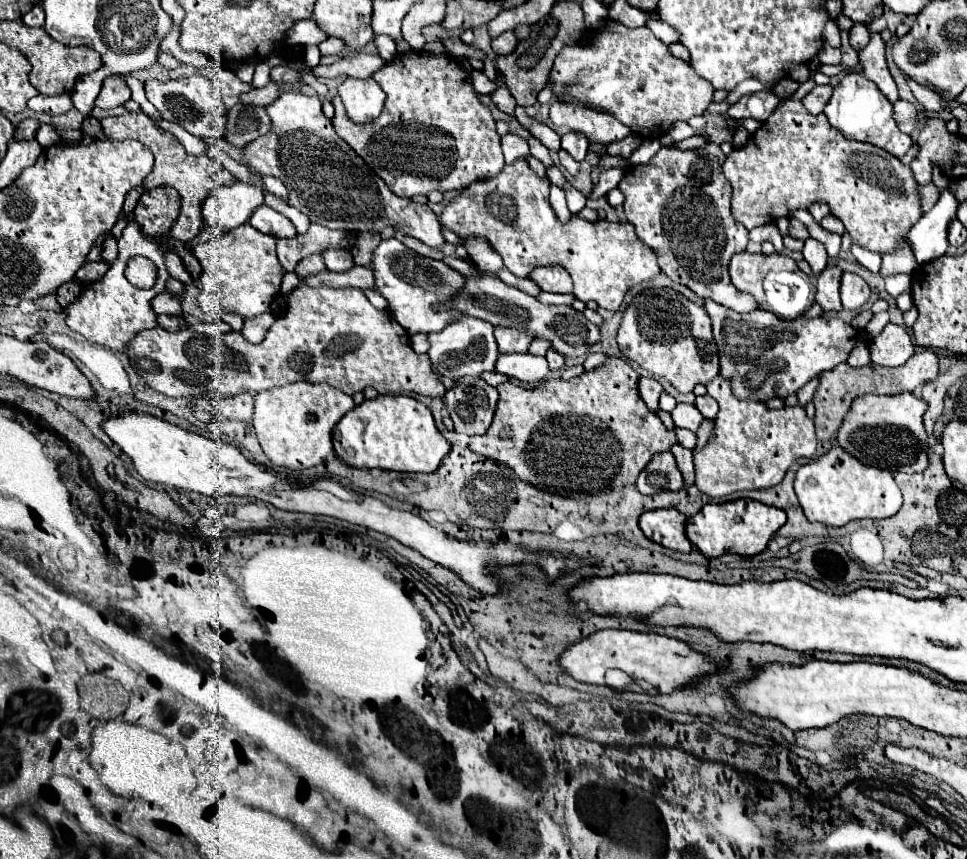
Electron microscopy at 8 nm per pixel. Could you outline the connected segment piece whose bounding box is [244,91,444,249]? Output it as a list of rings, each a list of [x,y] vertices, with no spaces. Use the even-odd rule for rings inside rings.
[[[300,91],[282,93],[272,105],[266,107],[266,111],[272,119],[272,129],[264,137],[258,137],[256,141],[252,141],[244,147],[244,161],[250,167],[254,167],[260,175],[278,177],[290,193],[290,205],[294,205],[304,215],[308,215],[308,219],[312,223],[320,223],[328,229],[340,229],[340,231],[352,229],[354,233],[382,231],[384,227],[390,225],[408,237],[420,239],[422,243],[426,243],[430,247],[442,249],[444,237],[440,233],[440,223],[438,223],[438,217],[434,215],[434,211],[428,205],[420,205],[420,203],[412,203],[410,199],[396,197],[386,187],[386,183],[374,171],[370,171],[370,167],[364,163],[364,159],[358,157],[350,149],[350,145],[346,145],[336,135],[334,125],[330,123],[330,119],[324,117],[324,113],[320,109],[318,97],[310,97]]]

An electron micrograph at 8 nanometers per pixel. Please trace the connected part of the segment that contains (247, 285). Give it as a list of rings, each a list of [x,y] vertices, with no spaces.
[[[244,223],[222,239],[196,245],[194,255],[202,265],[202,291],[198,295],[200,309],[212,317],[216,317],[220,309],[238,313],[244,319],[264,313],[280,291],[284,277],[284,269],[276,257],[274,243],[274,237],[262,235],[250,223]]]

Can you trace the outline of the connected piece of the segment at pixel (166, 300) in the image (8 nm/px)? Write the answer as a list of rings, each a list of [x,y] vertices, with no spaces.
[[[162,291],[160,295],[156,295],[156,297],[150,301],[150,305],[152,305],[152,311],[154,311],[156,315],[162,315],[162,313],[166,313],[166,315],[182,315],[180,299],[174,297],[174,295],[168,293],[168,291]]]

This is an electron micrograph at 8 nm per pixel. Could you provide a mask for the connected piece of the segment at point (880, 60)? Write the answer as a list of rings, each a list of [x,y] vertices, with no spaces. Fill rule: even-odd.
[[[880,33],[870,35],[870,43],[860,51],[860,63],[864,67],[864,75],[876,83],[876,87],[886,95],[890,103],[898,101],[898,89],[896,83],[888,71],[886,57],[884,57],[884,41]]]

